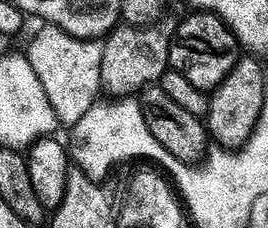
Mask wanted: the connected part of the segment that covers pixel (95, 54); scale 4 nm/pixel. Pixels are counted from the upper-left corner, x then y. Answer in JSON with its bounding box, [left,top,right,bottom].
[26,26,103,129]

